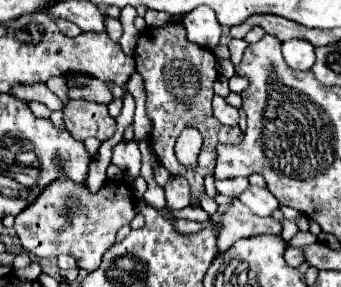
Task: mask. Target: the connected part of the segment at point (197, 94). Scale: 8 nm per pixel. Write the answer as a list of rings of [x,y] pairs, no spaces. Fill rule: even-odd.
[[[172,22],[162,28],[144,30],[142,36],[138,38],[134,58],[136,58],[136,72],[142,76],[146,88],[146,112],[152,122],[150,142],[154,154],[160,160],[160,164],[170,172],[170,176],[182,176],[188,180],[192,190],[190,196],[192,206],[200,206],[198,200],[204,196],[204,178],[208,174],[214,174],[216,168],[218,158],[216,148],[220,144],[240,144],[244,140],[244,132],[240,130],[240,126],[224,126],[212,114],[212,98],[214,98],[212,86],[218,78],[216,56],[210,50],[200,48],[198,44],[186,40],[184,28]],[[188,126],[200,130],[204,138],[198,168],[194,172],[186,172],[184,168],[180,168],[174,156],[174,142],[180,136],[180,132]]]

